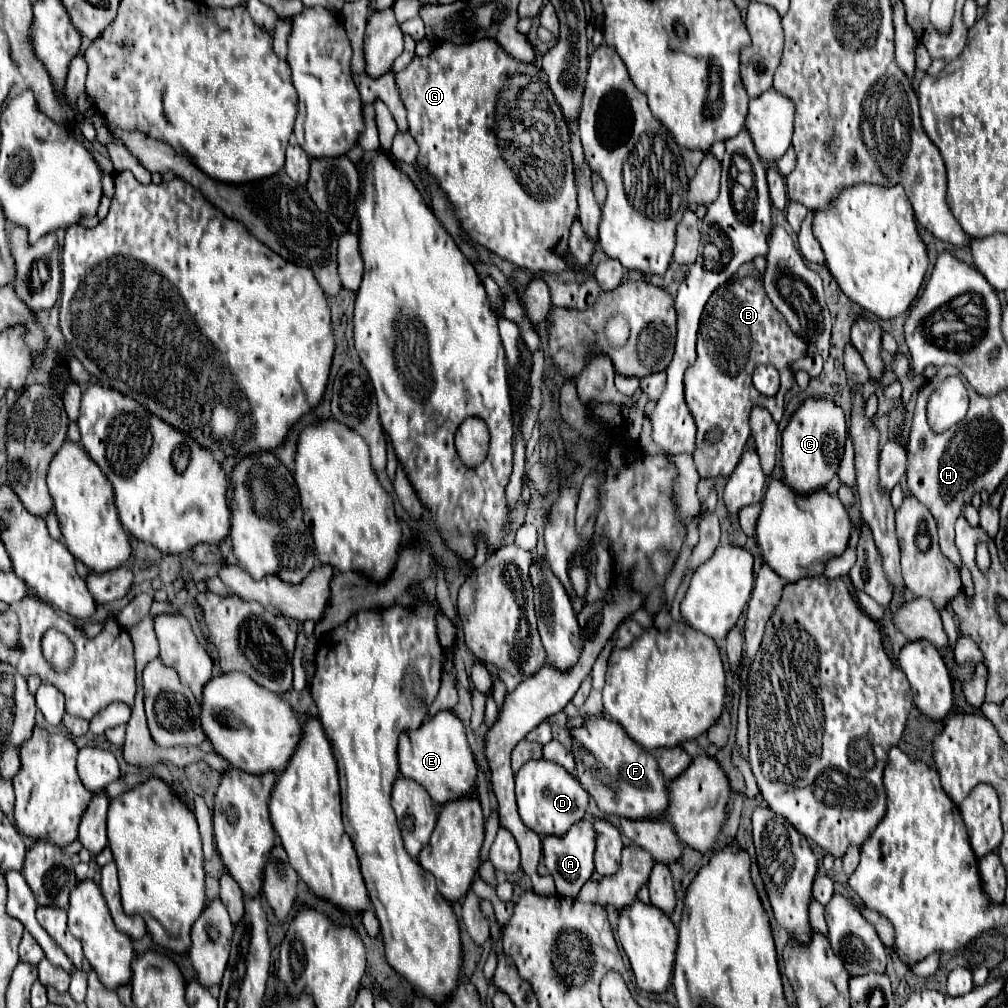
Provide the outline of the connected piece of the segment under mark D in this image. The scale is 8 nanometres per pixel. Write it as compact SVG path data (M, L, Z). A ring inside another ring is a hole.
M530 760L516 774L516 800L522 822L540 836L562 836L568 832L572 824L584 818L588 808L588 794L576 782L572 774L568 774L560 764L548 760Z

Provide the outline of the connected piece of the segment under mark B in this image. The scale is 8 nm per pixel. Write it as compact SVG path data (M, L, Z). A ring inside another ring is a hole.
M750 276L738 278L728 282L726 288L714 292L702 316L698 360L684 376L686 402L690 402L690 412L694 412L698 424L694 462L702 478L732 474L750 436L748 422L754 406L768 408L776 422L782 418L784 394L792 384L792 374L782 368L788 368L794 360L802 358L806 348L806 342L790 332L790 326L774 308L758 280ZM764 364L772 364L782 374L784 386L776 396L764 396L752 384L754 370Z

